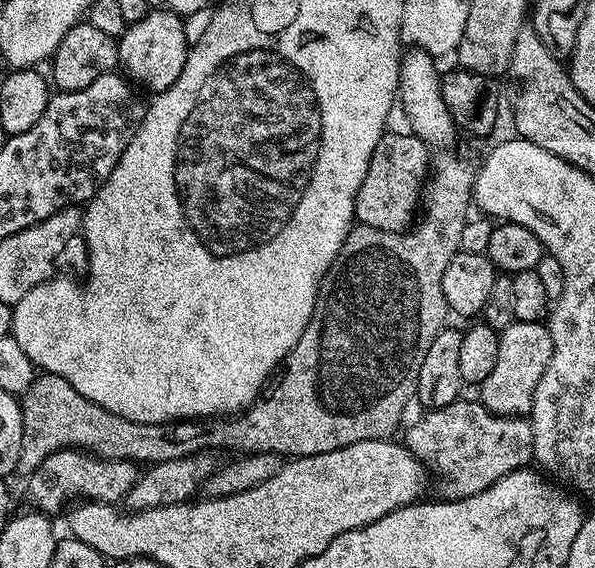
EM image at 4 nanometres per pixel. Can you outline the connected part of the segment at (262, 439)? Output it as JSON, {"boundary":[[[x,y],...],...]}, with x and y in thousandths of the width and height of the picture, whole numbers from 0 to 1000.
{"boundary":[[[739,264],[734,268],[739,269],[736,269],[734,275],[731,269],[731,273],[728,273],[723,282],[723,289],[726,294],[723,303],[723,319],[718,322],[716,343],[711,347],[709,352],[711,373],[714,366],[713,389],[709,389],[706,396],[703,396],[704,393],[701,393],[697,400],[694,400],[691,405],[681,405],[677,408],[650,408],[649,405],[629,405],[627,401],[615,401],[610,398],[593,400],[592,407],[585,410],[585,417],[582,419],[582,426],[575,433],[575,440],[570,444],[570,447],[565,449],[565,463],[558,468],[556,482],[546,486],[545,495],[538,498],[538,516],[531,519],[531,544],[528,546],[528,553],[524,555],[524,565],[518,569],[518,572],[514,574],[514,581],[508,588],[508,595],[501,595],[501,602],[496,606],[494,611],[491,611],[491,614],[487,616],[487,623],[477,629],[474,636],[474,646],[469,650],[467,660],[462,664],[462,669],[466,667],[464,678],[461,678],[461,669],[461,674],[455,678],[455,681],[452,681],[449,688],[445,688],[442,694],[432,697],[430,706],[424,710],[420,717],[410,720],[410,724],[402,729],[385,729],[375,736],[358,738],[355,745],[345,743],[341,738],[336,736],[331,736],[328,739],[292,739],[286,746],[240,746],[239,743],[218,743],[217,739],[213,739],[212,736],[205,736],[198,729],[185,729],[185,722],[178,722],[171,715],[165,715],[158,708],[151,708],[151,701],[138,701],[138,694],[131,694],[131,687],[124,687],[124,680],[118,680],[118,673],[111,673],[111,665],[94,662],[87,655],[74,655],[72,658],[62,660],[59,664],[59,669],[55,671],[52,680],[49,680],[49,683],[44,685],[40,694],[37,695],[37,717],[40,720],[40,769],[37,771],[37,799],[34,801],[32,829],[35,833],[40,831],[40,835],[52,835],[54,829],[59,827],[64,819],[67,819],[67,812],[76,810],[84,798],[96,796],[97,792],[104,792],[106,789],[126,789],[129,792],[139,792],[143,796],[155,798],[156,803],[170,803],[171,806],[178,806],[180,810],[218,810],[235,820],[254,820],[259,817],[271,817],[272,813],[286,813],[287,810],[291,810],[291,806],[313,806],[314,803],[324,803],[326,799],[333,799],[334,796],[348,796],[351,794],[351,790],[365,792],[363,789],[385,789],[385,792],[390,796],[400,796],[397,799],[469,796],[471,801],[479,806],[496,806],[501,803],[526,803],[528,799],[548,799],[555,792],[568,792],[575,785],[595,785],[595,778],[615,778],[617,775],[650,775],[654,771],[664,769],[667,766],[664,762],[666,752],[671,750],[672,738],[677,736],[679,724],[682,724],[686,718],[686,710],[694,710],[696,699],[699,695],[699,681],[703,680],[703,658],[709,651],[711,634],[716,632],[716,616],[723,616],[723,602],[729,602],[729,595],[750,574],[751,563],[746,562],[750,562],[751,556],[756,556],[756,544],[753,533],[750,532],[750,525],[743,518],[743,482],[750,482],[750,468],[756,468],[756,461],[761,458],[761,454],[765,454],[766,445],[775,442],[773,428],[776,426],[776,405],[780,403],[783,393],[783,379],[780,380],[780,371],[785,370],[788,354],[792,354],[797,345],[797,296],[792,296],[792,292],[787,290],[776,276],[765,275],[765,271],[760,269],[760,264]]]}

